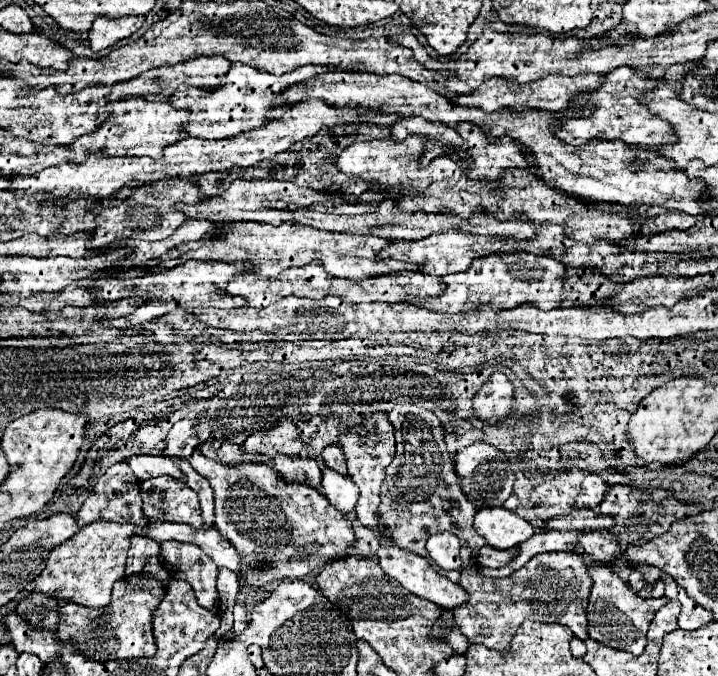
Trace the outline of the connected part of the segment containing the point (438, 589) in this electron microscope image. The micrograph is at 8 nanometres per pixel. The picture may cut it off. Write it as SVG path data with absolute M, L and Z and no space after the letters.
M384 544L380 546L378 550L378 560L380 560L380 566L382 570L396 578L408 592L412 592L414 596L420 596L424 600L430 600L434 604L438 604L440 608L448 608L448 610L454 610L458 606L464 606L468 602L468 594L462 590L460 584L456 582L450 582L448 578L440 576L430 564L426 558L418 556L418 554L412 554L412 552L406 552L406 550L400 550L396 546L390 546L390 544Z

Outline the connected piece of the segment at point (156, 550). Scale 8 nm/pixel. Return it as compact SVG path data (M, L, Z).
M134 534L134 538L130 540L130 548L128 548L128 562L126 562L126 574L140 574L144 568L144 562L150 556L158 556L160 558L160 546L158 542L154 542L152 538L146 538L142 534Z

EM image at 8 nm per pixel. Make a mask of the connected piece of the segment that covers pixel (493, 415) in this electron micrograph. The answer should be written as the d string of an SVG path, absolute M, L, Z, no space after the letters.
M496 372L490 382L486 382L480 392L474 396L474 410L478 412L478 416L488 422L488 424L500 424L502 420L506 420L506 416L512 412L512 402L514 394L512 394L512 382L502 374Z

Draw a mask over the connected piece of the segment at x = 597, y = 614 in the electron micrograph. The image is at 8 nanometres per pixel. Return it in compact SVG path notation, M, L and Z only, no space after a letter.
M584 554L584 562L588 564L588 570L594 580L590 602L588 602L588 622L590 622L588 634L590 634L590 638L594 638L596 642L606 644L610 648L626 650L634 656L640 656L646 646L648 626L650 626L654 614L668 602L668 598L662 596L662 598L644 600L626 582L622 582L610 566L604 568L600 564L594 564L594 562L590 562L590 558L586 558L586 554Z

